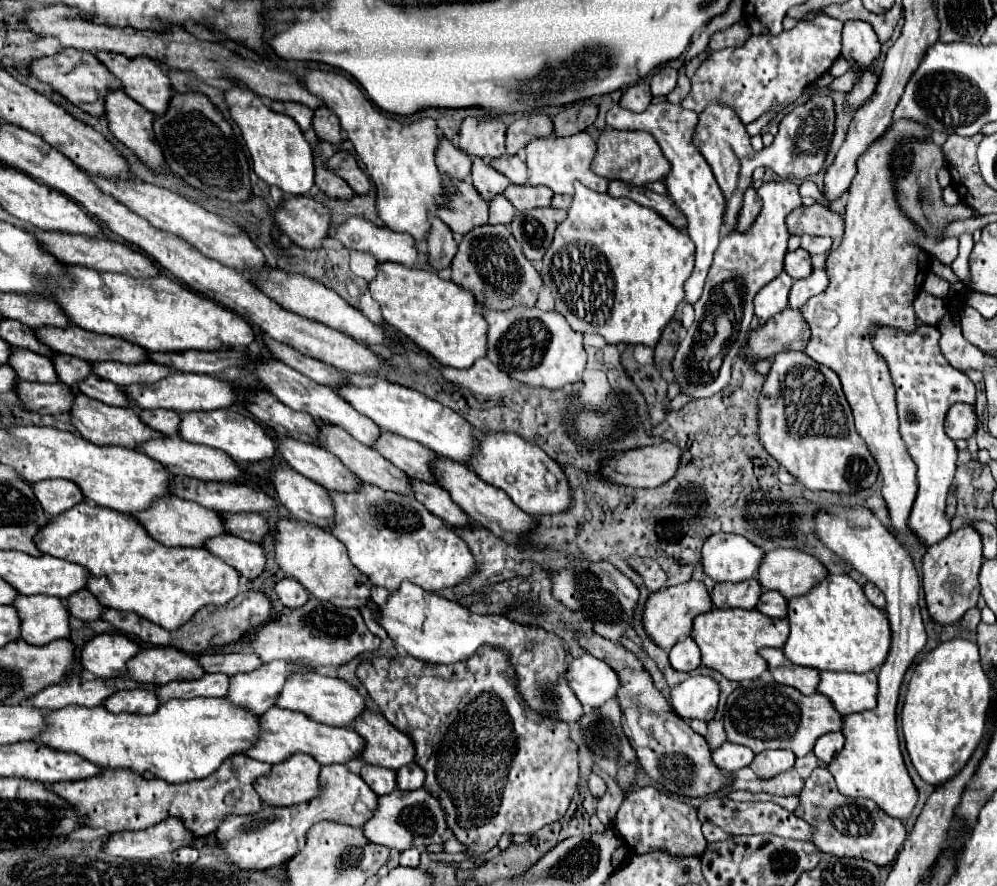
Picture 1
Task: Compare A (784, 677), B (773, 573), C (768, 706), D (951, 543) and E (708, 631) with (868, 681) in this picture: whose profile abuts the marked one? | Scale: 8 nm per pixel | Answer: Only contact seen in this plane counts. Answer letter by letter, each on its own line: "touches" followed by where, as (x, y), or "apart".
A: touches (818, 681)
B: apart
C: touches (830, 702)
D: apart
E: apart

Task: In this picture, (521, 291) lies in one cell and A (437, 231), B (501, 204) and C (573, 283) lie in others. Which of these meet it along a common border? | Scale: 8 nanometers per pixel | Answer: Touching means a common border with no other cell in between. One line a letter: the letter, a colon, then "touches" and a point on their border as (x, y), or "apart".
A: touches (455, 252)
B: touches (499, 224)
C: touches (540, 276)

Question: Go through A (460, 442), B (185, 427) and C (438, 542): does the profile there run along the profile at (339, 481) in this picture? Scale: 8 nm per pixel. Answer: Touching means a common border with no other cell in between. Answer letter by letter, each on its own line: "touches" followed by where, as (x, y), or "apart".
A: apart
B: touches (275, 444)
C: touches (344, 492)

